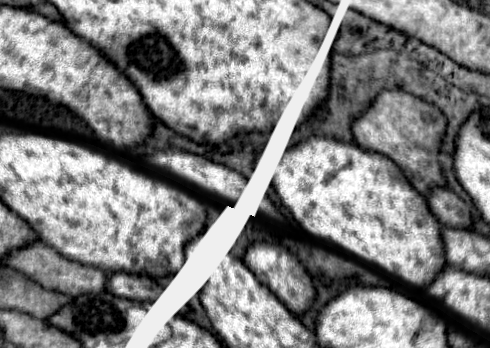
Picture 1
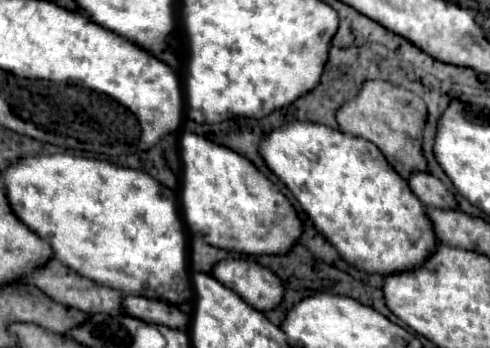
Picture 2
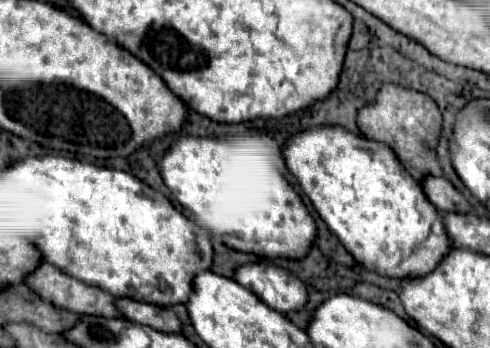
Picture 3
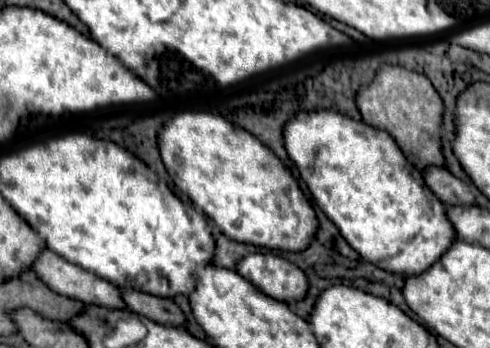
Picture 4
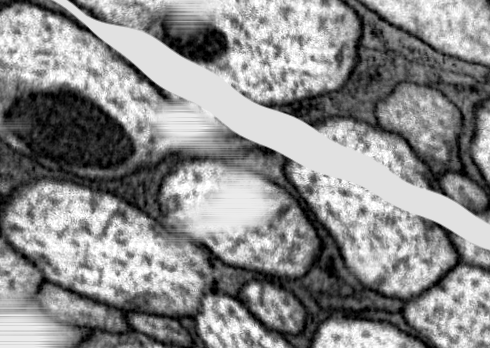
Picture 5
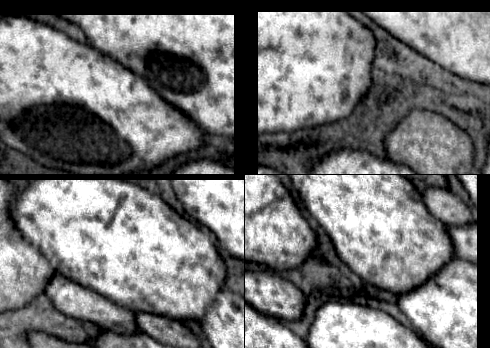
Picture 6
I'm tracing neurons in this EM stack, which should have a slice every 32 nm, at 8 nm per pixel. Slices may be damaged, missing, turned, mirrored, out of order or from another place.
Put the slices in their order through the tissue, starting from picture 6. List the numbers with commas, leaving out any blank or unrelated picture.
6, 5, 4, 3, 2, 1

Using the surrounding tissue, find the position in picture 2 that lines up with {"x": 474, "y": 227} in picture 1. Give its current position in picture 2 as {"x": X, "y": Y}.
{"x": 452, "y": 205}

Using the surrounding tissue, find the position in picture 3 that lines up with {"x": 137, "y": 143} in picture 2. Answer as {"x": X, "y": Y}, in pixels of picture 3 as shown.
{"x": 123, "y": 143}

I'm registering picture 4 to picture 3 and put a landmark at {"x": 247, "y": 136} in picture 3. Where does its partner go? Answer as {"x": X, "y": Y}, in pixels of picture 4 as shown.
{"x": 241, "y": 110}

